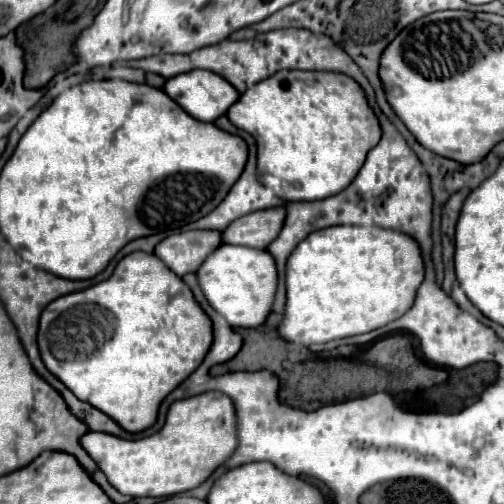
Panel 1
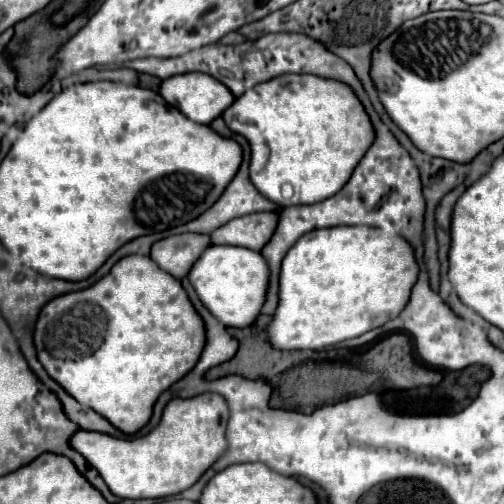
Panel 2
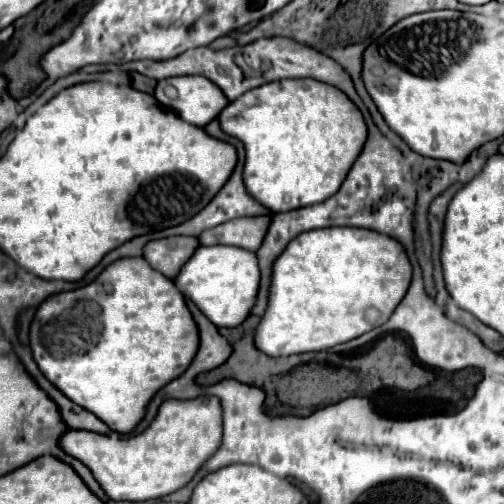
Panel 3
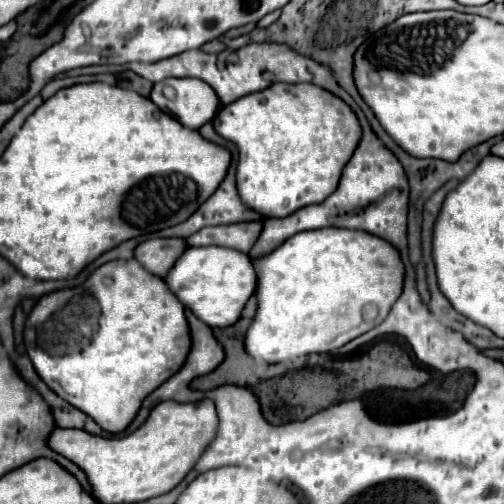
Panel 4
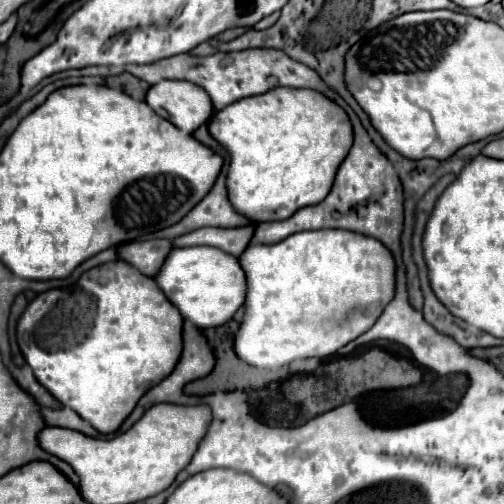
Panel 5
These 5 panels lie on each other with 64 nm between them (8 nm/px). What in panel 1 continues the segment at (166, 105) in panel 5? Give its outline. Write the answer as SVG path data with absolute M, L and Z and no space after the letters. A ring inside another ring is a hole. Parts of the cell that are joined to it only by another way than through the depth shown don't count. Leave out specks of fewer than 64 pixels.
M184 72L166 82L164 92L178 102L190 116L202 122L214 122L240 98L236 88L216 72Z

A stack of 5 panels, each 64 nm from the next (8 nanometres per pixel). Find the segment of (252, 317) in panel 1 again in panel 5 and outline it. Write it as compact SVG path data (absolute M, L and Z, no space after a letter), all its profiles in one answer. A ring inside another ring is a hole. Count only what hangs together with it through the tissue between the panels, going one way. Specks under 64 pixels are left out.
M176 248L158 272L156 282L180 314L200 328L226 324L244 304L244 270L240 268L238 258L228 256L228 252L220 252L218 248Z

